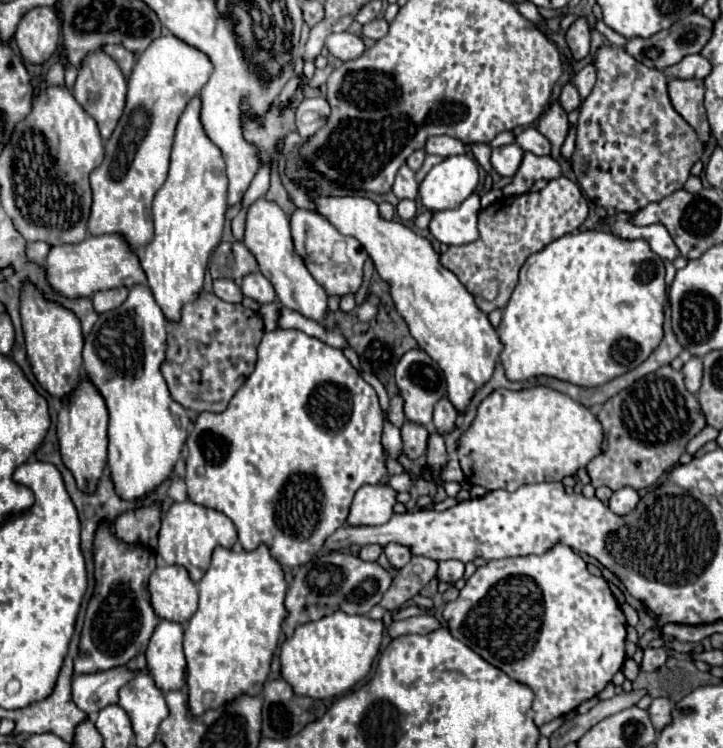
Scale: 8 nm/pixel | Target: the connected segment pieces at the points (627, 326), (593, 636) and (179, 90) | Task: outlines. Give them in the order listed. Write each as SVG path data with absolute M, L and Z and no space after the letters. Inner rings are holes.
M586 230L586 232L572 232L566 234L554 242L550 242L544 250L532 254L524 266L520 268L520 282L514 288L508 306L504 308L502 314L502 322L498 326L498 336L502 340L502 366L506 370L508 380L528 380L534 376L552 376L558 380L566 380L572 382L576 386L602 386L606 382L610 382L612 378L618 378L622 374L626 374L628 370L636 368L638 364L642 364L650 352L660 344L662 340L662 324L664 324L664 298L666 298L666 284L664 284L664 262L658 254L654 254L650 250L650 246L646 244L646 240L620 240L616 236L612 236L610 232L604 230Z
M556 544L542 556L490 560L478 568L460 590L454 602L444 608L444 620L454 638L480 654L486 662L500 668L512 680L526 684L534 692L534 724L542 726L568 714L582 702L606 688L626 660L626 618L602 576L588 572L586 562L568 546Z
M174 34L158 36L158 40L152 40L138 56L128 78L124 114L106 142L104 162L90 174L94 202L88 218L88 232L92 236L118 234L134 252L150 242L150 236L154 236L150 204L166 180L176 122L186 104L208 82L212 70L214 66L204 52Z

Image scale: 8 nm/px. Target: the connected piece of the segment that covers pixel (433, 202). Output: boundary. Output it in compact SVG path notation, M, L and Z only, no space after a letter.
M450 156L426 174L418 194L428 210L454 210L476 190L478 176L476 160Z

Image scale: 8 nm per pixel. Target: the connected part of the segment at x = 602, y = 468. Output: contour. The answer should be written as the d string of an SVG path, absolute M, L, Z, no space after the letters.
M670 366L658 368L612 396L596 412L596 418L604 428L604 450L590 460L586 472L594 488L608 486L610 490L624 486L642 490L652 486L666 470L678 464L688 440L706 426L698 400L684 388L682 372Z

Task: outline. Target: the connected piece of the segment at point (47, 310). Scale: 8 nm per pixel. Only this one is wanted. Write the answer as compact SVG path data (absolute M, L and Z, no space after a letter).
M24 286L22 290L20 314L26 338L26 352L36 380L54 398L68 396L70 392L74 392L74 388L78 388L78 380L82 380L84 336L80 330L80 320L70 310L44 300L42 294L32 286Z

